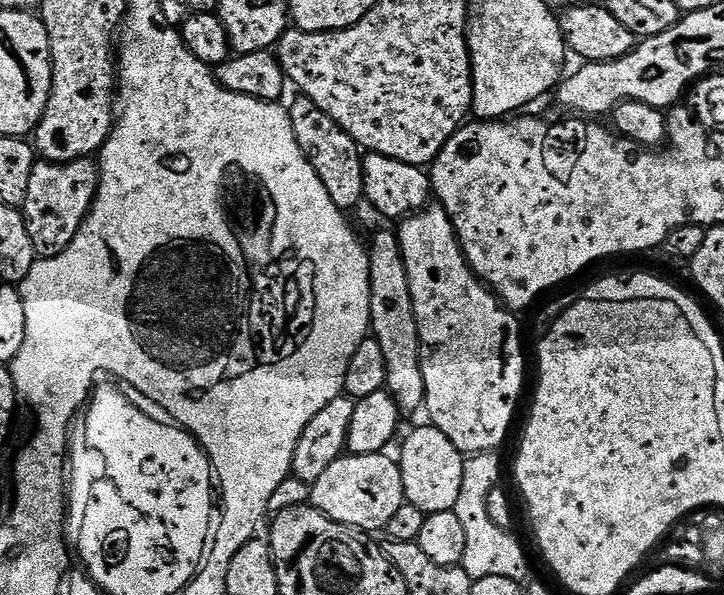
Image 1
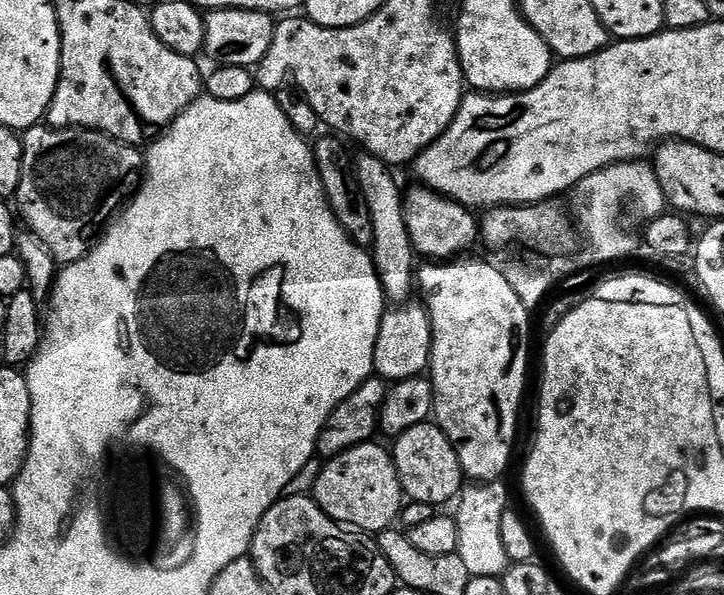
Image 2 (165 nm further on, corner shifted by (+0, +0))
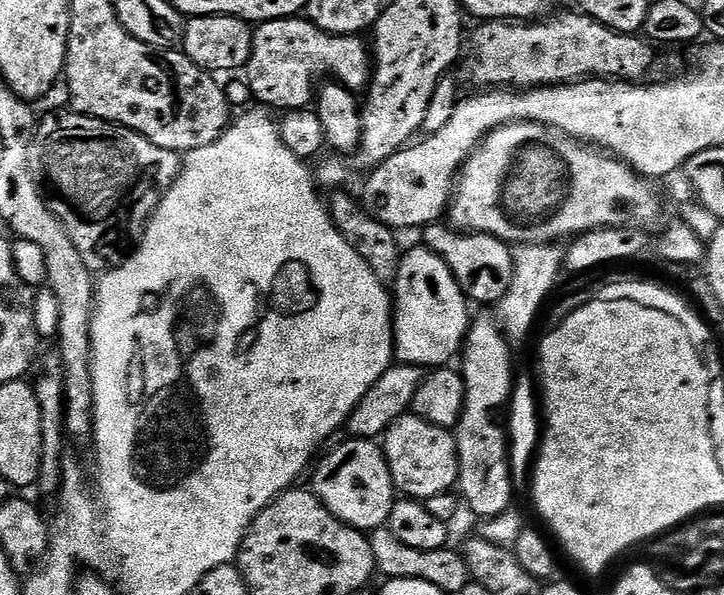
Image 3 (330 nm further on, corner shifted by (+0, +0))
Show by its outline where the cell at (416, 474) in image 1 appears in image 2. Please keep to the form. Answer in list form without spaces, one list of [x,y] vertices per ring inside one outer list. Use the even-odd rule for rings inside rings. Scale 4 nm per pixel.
[[[425,422],[406,430],[401,436],[395,437],[393,444],[396,445],[391,445],[390,455],[403,495],[409,501],[443,506],[447,500],[452,502],[457,499],[466,477],[450,438],[446,438],[444,431],[435,422]]]

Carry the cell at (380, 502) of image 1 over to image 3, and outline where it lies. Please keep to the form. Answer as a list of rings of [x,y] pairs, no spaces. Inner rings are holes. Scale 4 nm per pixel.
[[[348,438],[345,441],[317,466],[314,491],[324,507],[351,528],[371,530],[385,527],[398,493],[384,457],[384,449],[370,440]]]

